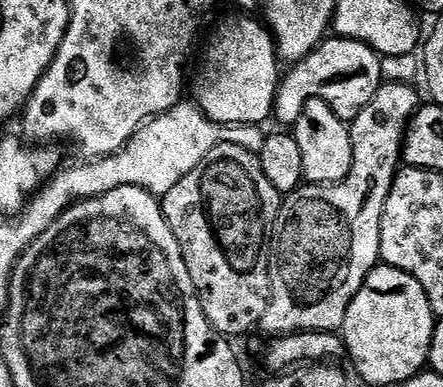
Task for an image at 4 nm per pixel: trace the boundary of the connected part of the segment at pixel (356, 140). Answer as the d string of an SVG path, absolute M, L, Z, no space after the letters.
M382 83L381 88L375 94L375 98L371 98L371 102L367 106L363 106L359 110L359 114L349 124L351 146L353 147L353 161L351 162L351 170L347 174L347 178L343 178L337 184L302 186L296 192L290 192L282 199L281 208L277 211L277 220L273 223L271 239L267 249L269 254L269 305L267 306L267 314L263 314L263 318L261 319L259 325L260 331L270 332L268 335L276 338L278 336L288 336L290 332L337 332L344 329L345 315L355 298L355 294L363 286L363 282L369 277L371 270L378 267L381 259L379 226L383 218L385 199L391 190L393 180L397 177L399 165L402 163L401 139L405 136L405 125L409 123L410 117L413 116L413 113L419 107L419 99L417 100L415 89L416 87L413 84Z

